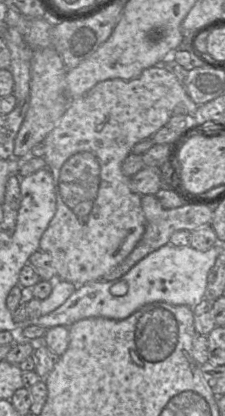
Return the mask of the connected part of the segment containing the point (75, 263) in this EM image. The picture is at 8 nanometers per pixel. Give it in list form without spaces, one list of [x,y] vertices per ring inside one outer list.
[[[155,65],[145,69],[138,77],[131,80],[110,79],[96,84],[93,88],[87,91],[84,95],[71,99],[67,110],[57,123],[57,125],[46,136],[43,143],[45,146],[44,160],[46,168],[50,170],[53,176],[55,193],[56,193],[56,212],[50,221],[47,229],[41,236],[39,248],[51,255],[53,266],[57,272],[57,278],[71,282],[75,285],[82,285],[88,282],[98,281],[103,276],[109,273],[112,269],[118,266],[136,247],[142,238],[146,229],[146,219],[141,207],[141,197],[130,181],[131,177],[127,177],[122,172],[122,163],[125,158],[131,153],[135,144],[151,138],[159,129],[166,126],[169,119],[173,116],[173,109],[177,104],[183,104],[188,110],[189,115],[195,114],[198,105],[187,94],[184,86],[179,82],[177,77],[169,70],[167,66]]]

